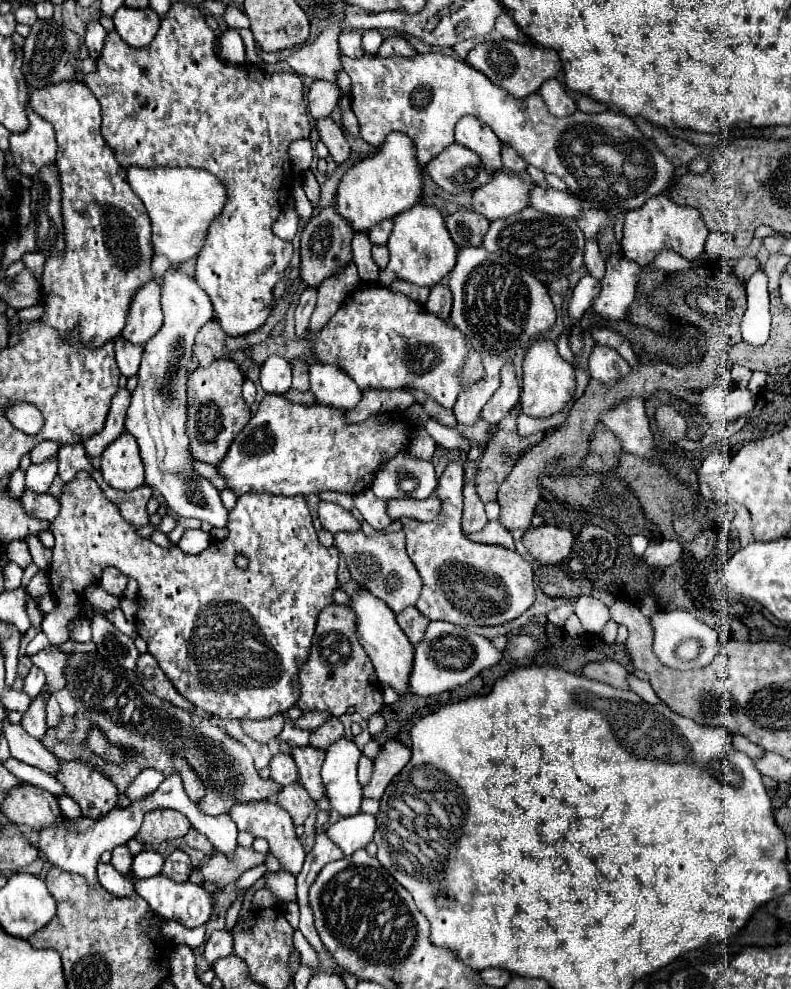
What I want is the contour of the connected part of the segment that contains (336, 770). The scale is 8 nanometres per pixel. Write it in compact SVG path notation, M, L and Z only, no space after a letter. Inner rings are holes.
M344 738L326 750L322 780L330 800L330 810L340 816L354 816L360 812L362 786L356 780L360 756L362 752L356 748L356 744Z

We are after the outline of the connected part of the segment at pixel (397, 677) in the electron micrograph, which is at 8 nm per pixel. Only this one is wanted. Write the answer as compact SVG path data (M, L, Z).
M362 590L358 596L352 596L350 610L358 618L358 638L360 638L360 644L364 646L364 650L368 652L368 656L376 668L378 680L384 686L390 686L394 692L406 694L408 692L408 678L412 674L414 646L406 638L406 634L400 630L394 612L388 610L388 606L384 602L380 602L368 590Z

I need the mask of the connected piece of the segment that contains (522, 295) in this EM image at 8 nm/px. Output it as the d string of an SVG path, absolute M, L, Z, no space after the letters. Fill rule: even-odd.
M462 248L458 252L458 262L448 278L450 290L454 294L454 308L450 320L458 330L466 334L470 344L482 354L486 378L480 386L470 386L464 390L454 406L458 424L474 426L480 420L482 406L492 398L500 384L502 366L514 358L514 354L524 348L536 334L546 332L556 322L554 304L548 296L548 288L522 268L504 264L498 254L486 248Z

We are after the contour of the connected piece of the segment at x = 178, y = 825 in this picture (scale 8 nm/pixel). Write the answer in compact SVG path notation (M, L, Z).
M162 808L162 810L148 812L144 816L144 824L136 834L136 840L146 846L154 846L160 842L172 842L176 838L182 838L190 828L192 824L184 814Z

